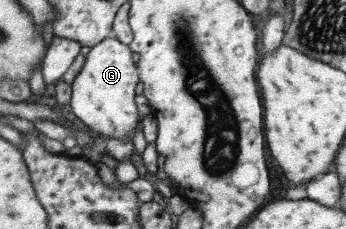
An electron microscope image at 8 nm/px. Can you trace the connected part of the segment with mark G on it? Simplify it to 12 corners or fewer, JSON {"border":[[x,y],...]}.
{"border":[[114,37],[93,45],[68,107],[93,133],[131,137],[139,75]]}

